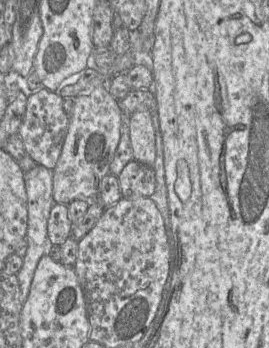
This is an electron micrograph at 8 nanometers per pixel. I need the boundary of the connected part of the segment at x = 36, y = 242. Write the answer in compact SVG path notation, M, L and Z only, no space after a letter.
M37 164L34 168L24 173L24 182L27 195L28 225L26 233L27 251L23 257L23 265L17 273L20 286L21 304L26 301L33 276L39 260L43 255L48 255L49 248L54 245L48 241L47 225L50 211L55 204L53 199L53 170Z

